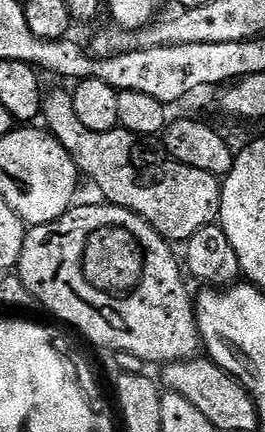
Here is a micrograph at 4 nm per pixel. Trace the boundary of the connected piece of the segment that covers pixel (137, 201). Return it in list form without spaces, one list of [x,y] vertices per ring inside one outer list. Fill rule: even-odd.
[[[48,90],[45,93],[42,120],[45,120],[47,131],[55,136],[56,141],[67,150],[77,169],[85,177],[88,176],[104,191],[103,199],[110,204],[117,204],[120,208],[128,208],[131,212],[137,212],[143,220],[151,222],[160,235],[169,241],[186,242],[198,230],[202,230],[207,224],[217,223],[220,214],[220,185],[221,177],[214,174],[206,174],[206,170],[194,170],[194,166],[186,166],[178,162],[173,156],[168,155],[163,147],[154,145],[147,139],[127,132],[125,128],[116,127],[112,132],[95,133],[88,130],[79,121],[75,112],[73,93],[64,90]]]

